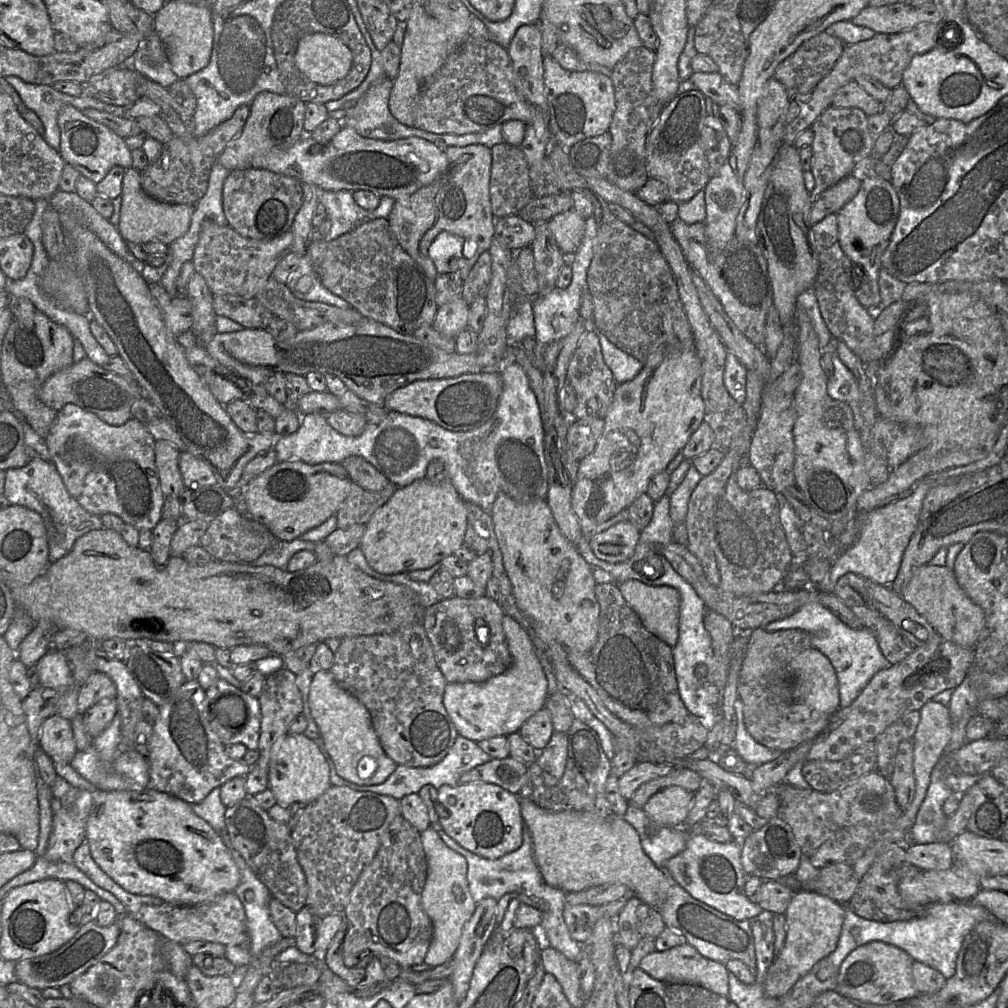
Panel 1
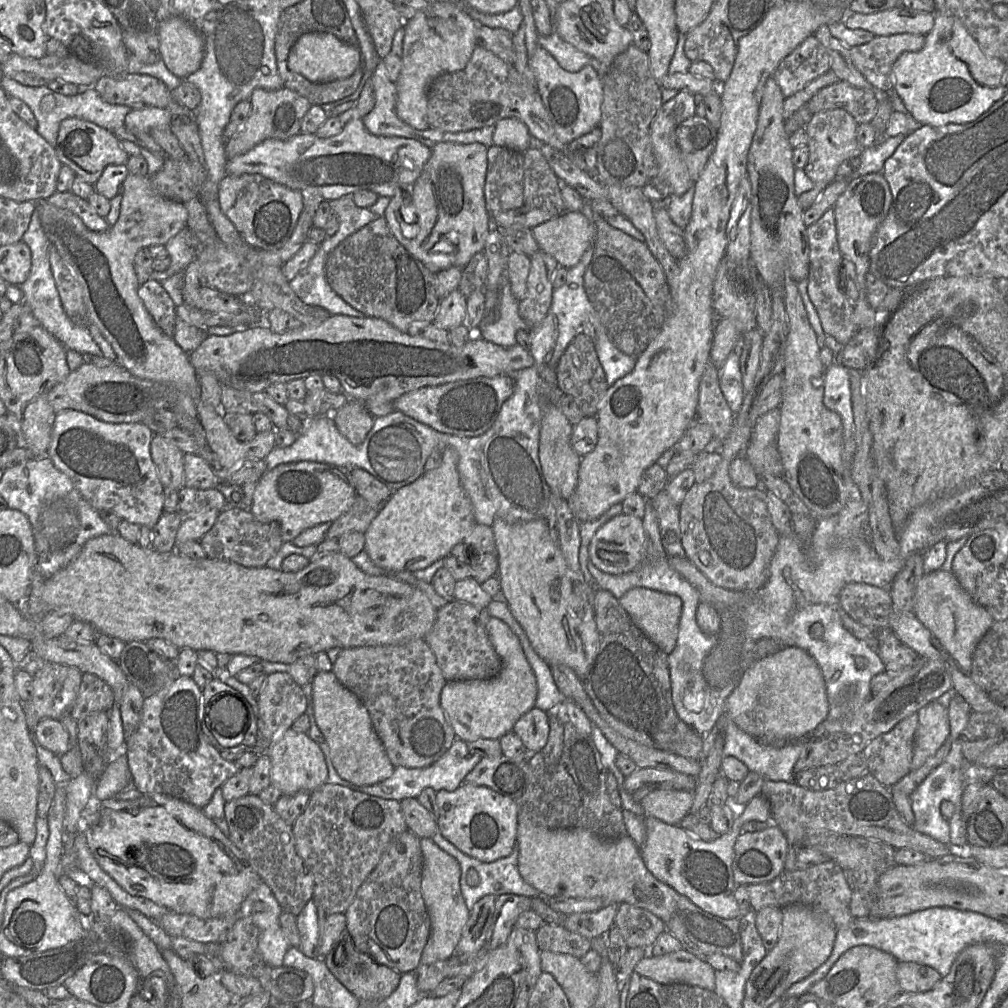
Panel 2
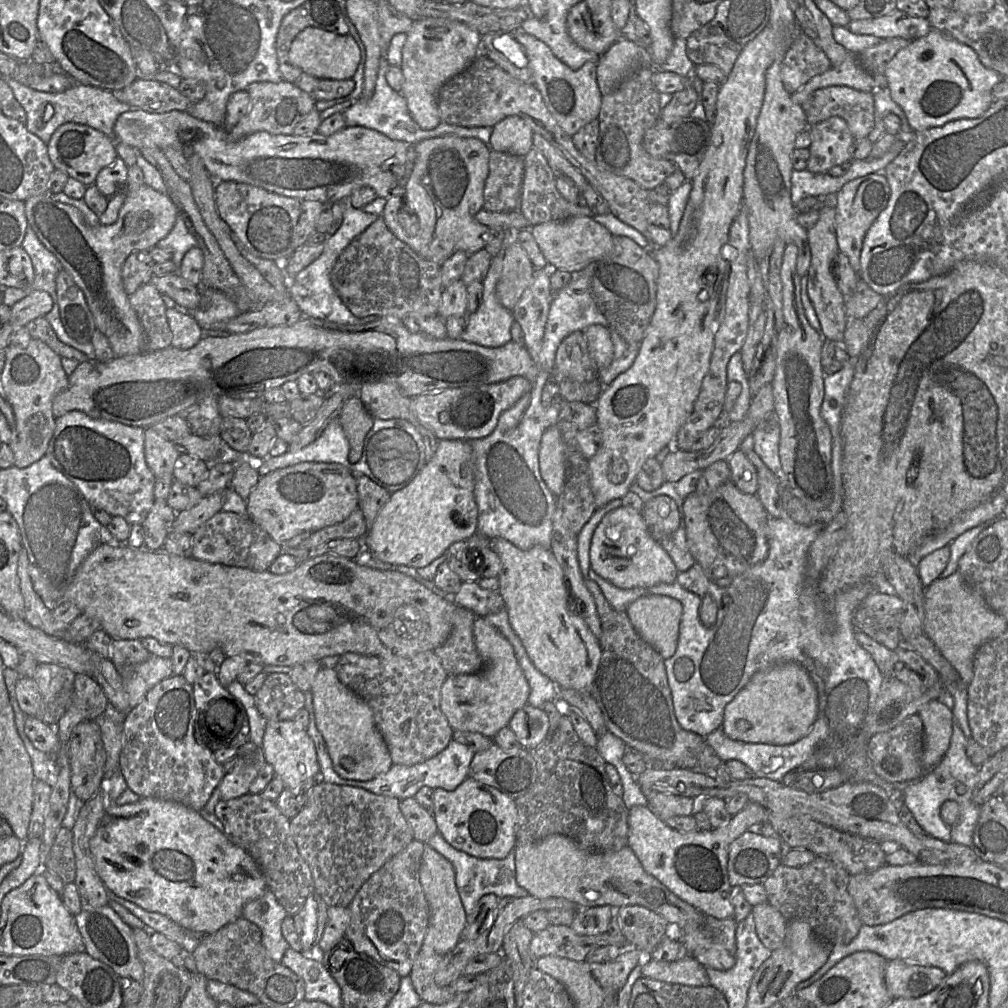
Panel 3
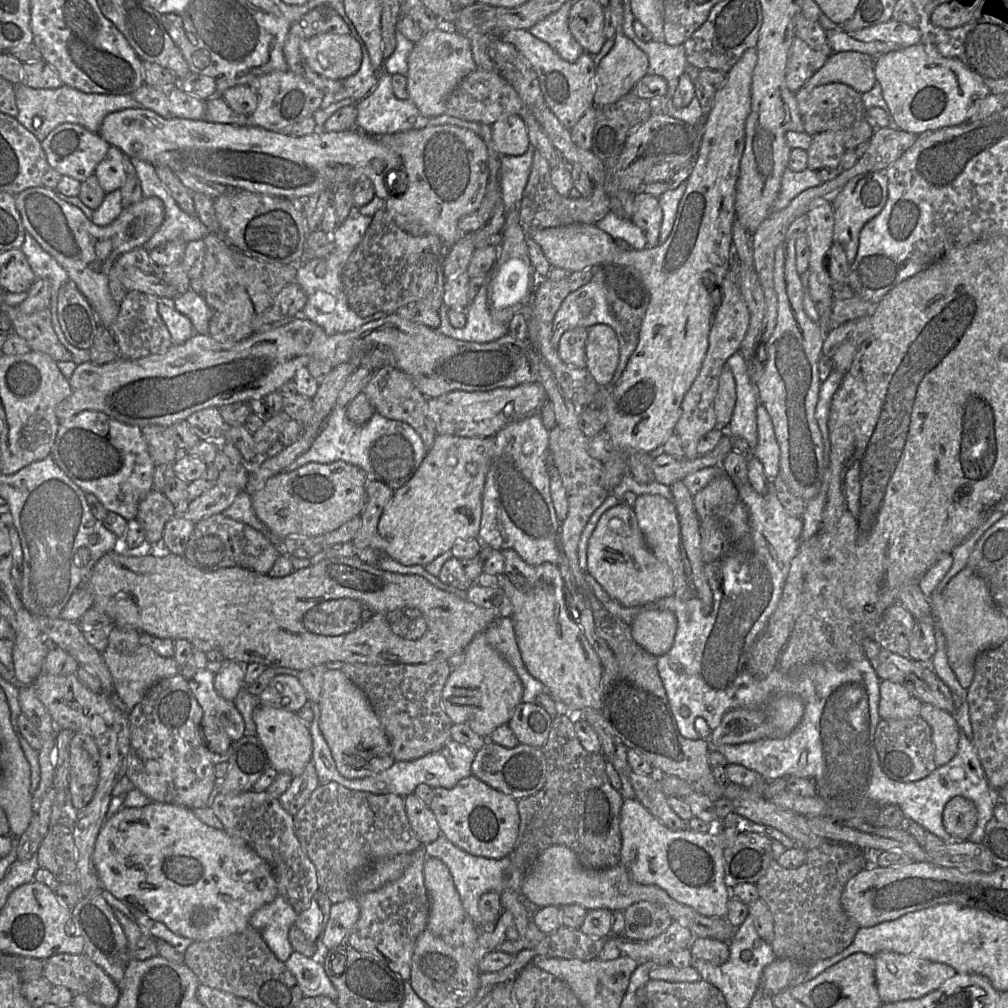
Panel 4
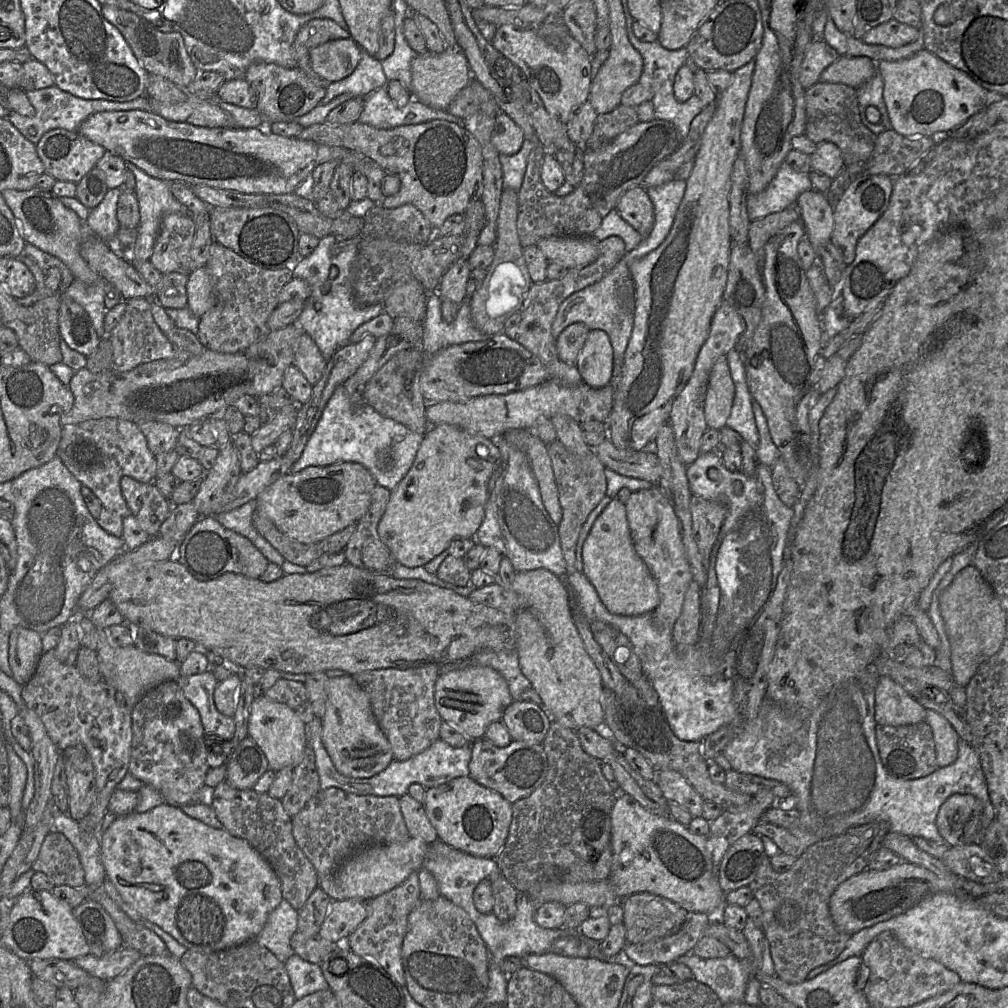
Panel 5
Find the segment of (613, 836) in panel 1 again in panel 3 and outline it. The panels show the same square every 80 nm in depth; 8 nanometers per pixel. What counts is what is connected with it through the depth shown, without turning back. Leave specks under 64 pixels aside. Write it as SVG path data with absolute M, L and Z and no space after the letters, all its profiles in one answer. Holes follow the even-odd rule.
M553 834L538 842L516 843L514 851L517 884L535 898L564 898L575 903L577 907L585 909L604 905L613 908L643 906L664 917L671 925L671 929L681 928L688 921L698 919L699 914L703 913L680 899L659 880L648 874L628 845L616 852L592 852L570 837Z

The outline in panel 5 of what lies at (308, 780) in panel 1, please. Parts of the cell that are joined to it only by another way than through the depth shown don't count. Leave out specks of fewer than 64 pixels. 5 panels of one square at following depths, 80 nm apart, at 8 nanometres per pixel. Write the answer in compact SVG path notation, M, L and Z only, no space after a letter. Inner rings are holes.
M264 695L255 697L250 706L248 736L258 744L268 760L269 768L275 772L287 766L295 767L302 760L308 745L307 724L299 717L296 709Z

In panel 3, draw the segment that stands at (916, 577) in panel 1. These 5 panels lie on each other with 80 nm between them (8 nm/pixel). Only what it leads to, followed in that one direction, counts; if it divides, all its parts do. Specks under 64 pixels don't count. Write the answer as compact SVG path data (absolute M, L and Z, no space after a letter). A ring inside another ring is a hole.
M958 571L932 582L924 588L924 633L958 672L968 686L973 679L973 659L977 649L986 641L1002 635L1006 620L993 611L981 593L969 585Z

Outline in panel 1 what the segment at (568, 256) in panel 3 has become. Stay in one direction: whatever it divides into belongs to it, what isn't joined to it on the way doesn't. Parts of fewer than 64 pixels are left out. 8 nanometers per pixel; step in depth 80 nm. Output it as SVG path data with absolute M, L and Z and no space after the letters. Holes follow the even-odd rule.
M573 210L565 211L547 221L548 229L560 251L574 255L582 242L585 219Z

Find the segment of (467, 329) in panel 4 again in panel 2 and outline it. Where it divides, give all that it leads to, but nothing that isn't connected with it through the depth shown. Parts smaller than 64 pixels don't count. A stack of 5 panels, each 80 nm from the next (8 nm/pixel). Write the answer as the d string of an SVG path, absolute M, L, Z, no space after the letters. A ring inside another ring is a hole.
M503 275L496 318L493 321L482 321L481 325L475 329L476 335L500 346L517 344L517 331L529 331L528 325L519 315L518 303L519 301L512 294L507 275Z

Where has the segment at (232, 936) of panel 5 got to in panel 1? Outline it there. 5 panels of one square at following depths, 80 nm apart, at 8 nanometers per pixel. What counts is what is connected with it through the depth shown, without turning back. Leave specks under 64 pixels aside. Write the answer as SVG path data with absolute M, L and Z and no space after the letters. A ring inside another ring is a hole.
M155 789L90 791L94 794L86 820L86 840L98 866L124 890L155 896L180 906L210 903L218 896L235 891L240 872L230 848L218 832L180 798Z

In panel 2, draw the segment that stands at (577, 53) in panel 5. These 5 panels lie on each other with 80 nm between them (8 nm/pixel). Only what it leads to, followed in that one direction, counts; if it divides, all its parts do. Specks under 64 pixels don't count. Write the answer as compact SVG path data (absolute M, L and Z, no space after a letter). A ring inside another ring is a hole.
M539 45L530 59L530 68L536 78L537 90L561 142L569 145L574 139L599 127L604 103L603 78L592 66L585 66L578 72L567 71Z

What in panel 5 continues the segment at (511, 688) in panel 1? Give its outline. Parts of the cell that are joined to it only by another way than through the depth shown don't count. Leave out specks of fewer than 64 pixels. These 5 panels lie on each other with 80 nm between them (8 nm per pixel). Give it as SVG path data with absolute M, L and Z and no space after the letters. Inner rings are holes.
M468 665L441 674L435 683L434 695L442 720L471 740L484 738L488 726L501 721L504 712L514 701L505 678L495 669L481 665Z

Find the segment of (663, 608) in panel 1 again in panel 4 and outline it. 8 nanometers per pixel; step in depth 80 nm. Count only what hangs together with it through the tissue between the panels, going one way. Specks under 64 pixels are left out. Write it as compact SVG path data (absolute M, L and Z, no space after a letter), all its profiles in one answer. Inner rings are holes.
M644 608L630 625L634 641L659 657L672 647L677 632L677 618L667 609Z

